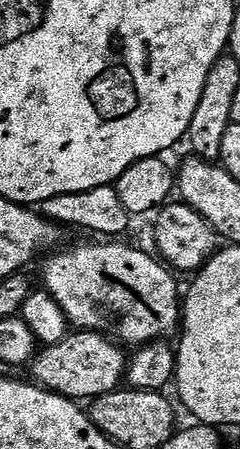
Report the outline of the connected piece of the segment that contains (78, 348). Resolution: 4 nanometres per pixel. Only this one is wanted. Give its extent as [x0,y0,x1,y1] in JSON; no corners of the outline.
[32,330,128,402]

